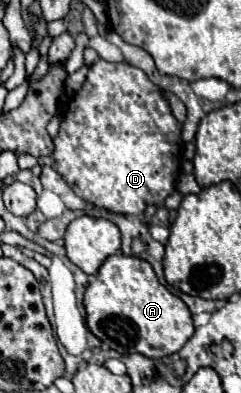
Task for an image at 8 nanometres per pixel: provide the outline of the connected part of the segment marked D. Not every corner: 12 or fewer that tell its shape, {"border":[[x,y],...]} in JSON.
{"border":[[98,59],[52,169],[140,217],[180,175],[180,123],[142,69]]}

